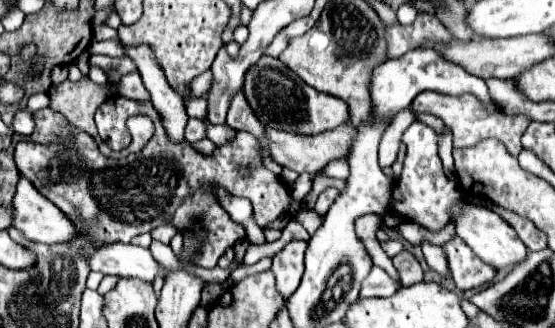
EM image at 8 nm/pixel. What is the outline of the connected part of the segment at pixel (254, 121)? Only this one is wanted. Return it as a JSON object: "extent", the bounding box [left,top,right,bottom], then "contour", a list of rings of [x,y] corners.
{"extent":[226,90,268,148],"contour":[[[238,90],[232,96],[230,110],[228,110],[228,122],[226,124],[232,126],[232,128],[236,128],[236,130],[246,130],[246,132],[254,134],[260,140],[262,148],[268,148],[268,134],[264,134],[266,126],[256,118],[256,114],[248,106],[248,100],[244,98],[242,90]]]}

